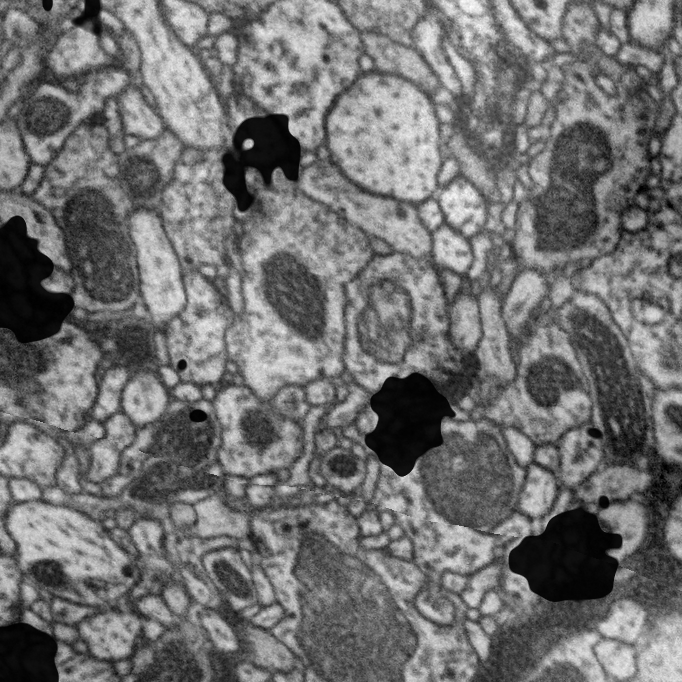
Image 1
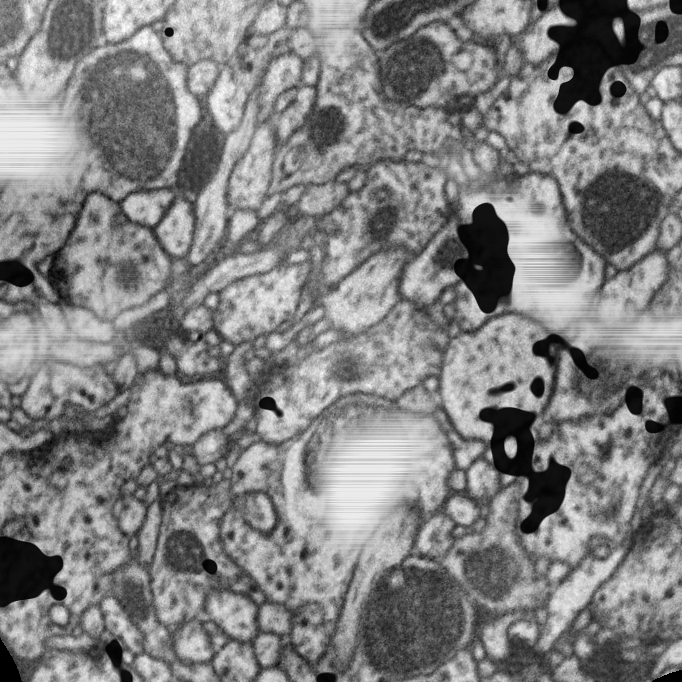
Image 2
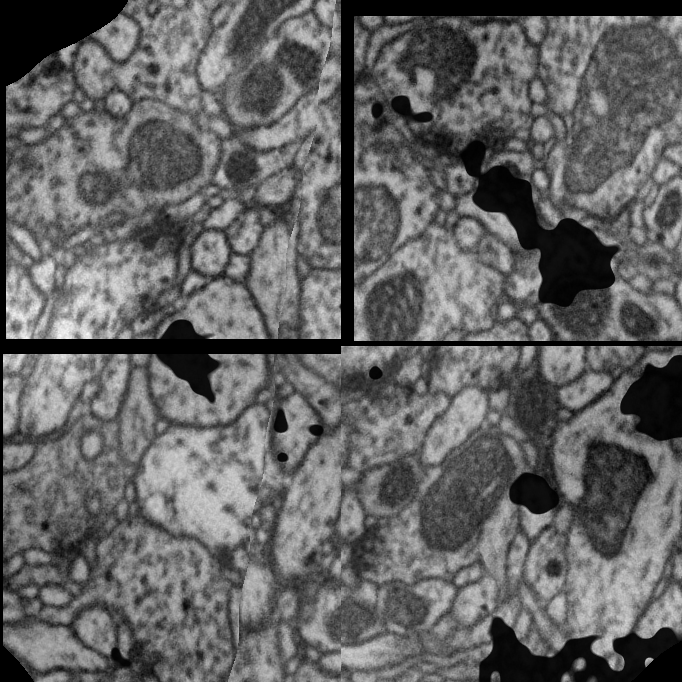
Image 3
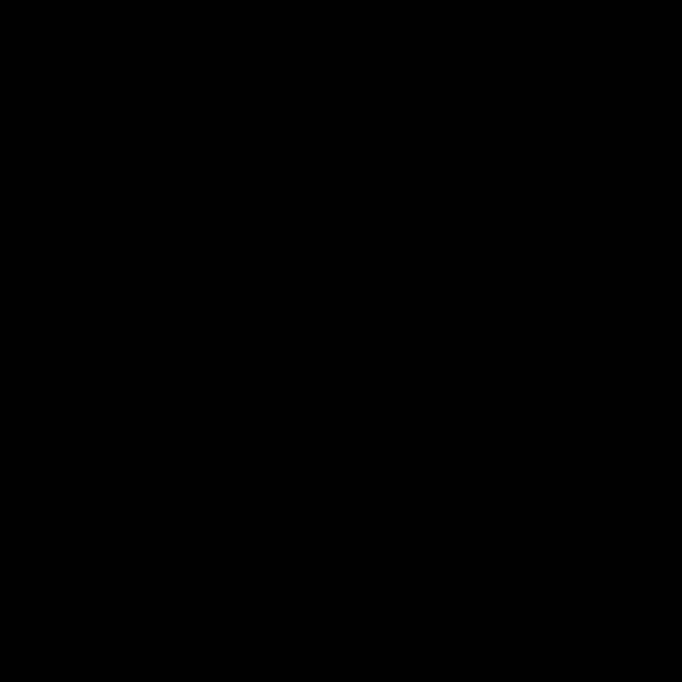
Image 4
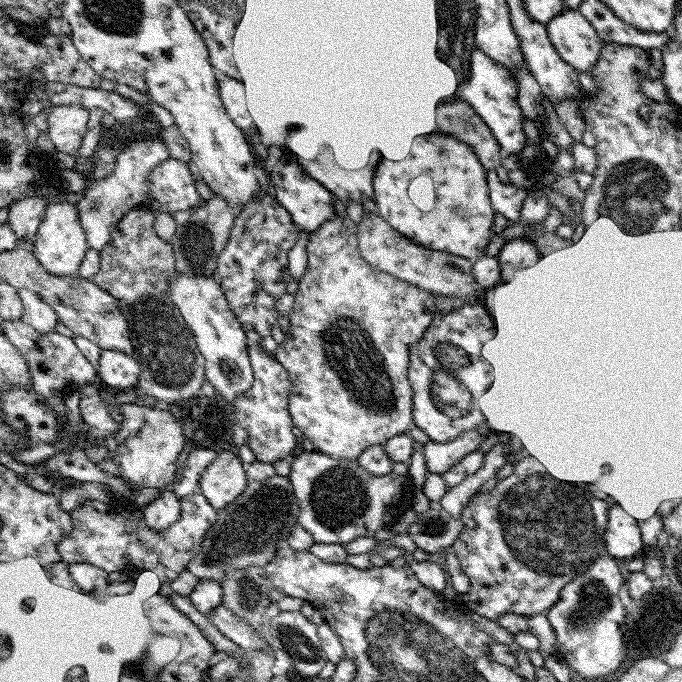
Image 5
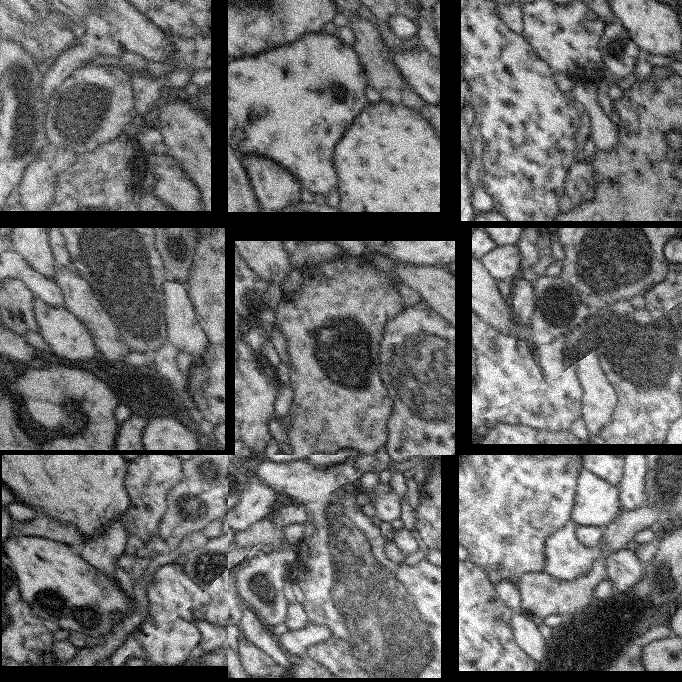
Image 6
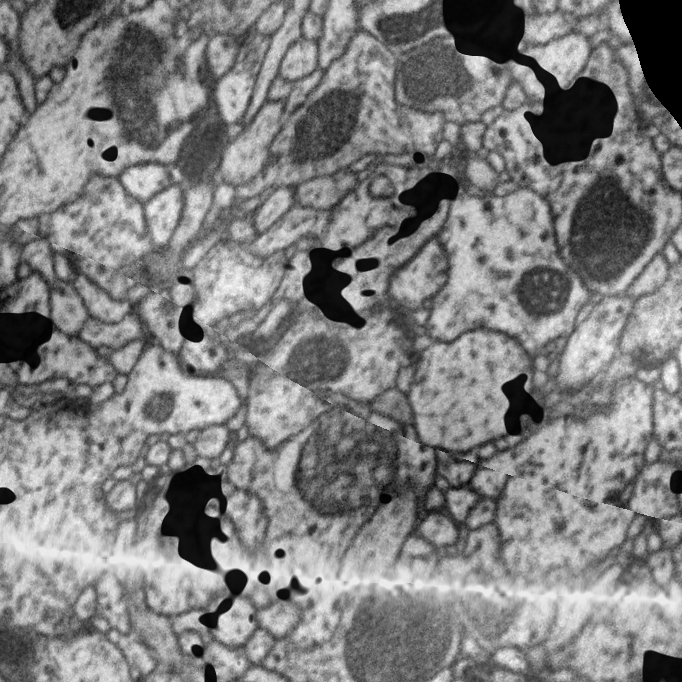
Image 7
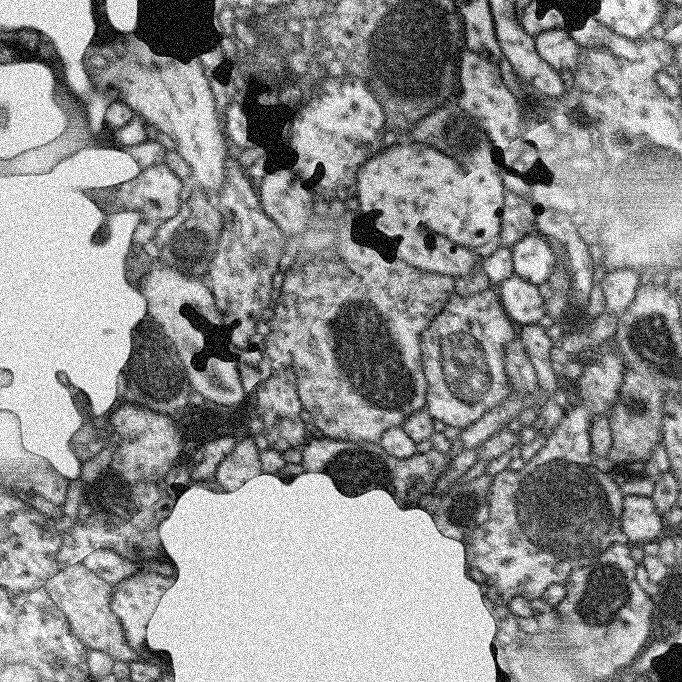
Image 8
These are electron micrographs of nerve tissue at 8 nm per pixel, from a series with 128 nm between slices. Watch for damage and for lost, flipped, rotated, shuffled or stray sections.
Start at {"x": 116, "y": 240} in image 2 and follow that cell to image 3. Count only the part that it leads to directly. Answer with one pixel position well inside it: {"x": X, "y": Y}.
{"x": 604, "y": 351}

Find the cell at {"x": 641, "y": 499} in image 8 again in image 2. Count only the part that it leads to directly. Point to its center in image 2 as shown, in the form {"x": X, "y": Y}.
{"x": 236, "y": 615}

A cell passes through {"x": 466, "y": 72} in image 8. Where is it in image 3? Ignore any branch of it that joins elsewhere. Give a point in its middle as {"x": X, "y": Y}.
{"x": 114, "y": 381}

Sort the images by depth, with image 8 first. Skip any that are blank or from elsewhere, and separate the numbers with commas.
8, 5, 1, 3, 6, 7, 2

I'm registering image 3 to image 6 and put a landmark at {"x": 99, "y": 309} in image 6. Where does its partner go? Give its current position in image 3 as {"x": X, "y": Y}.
{"x": 498, "y": 500}

